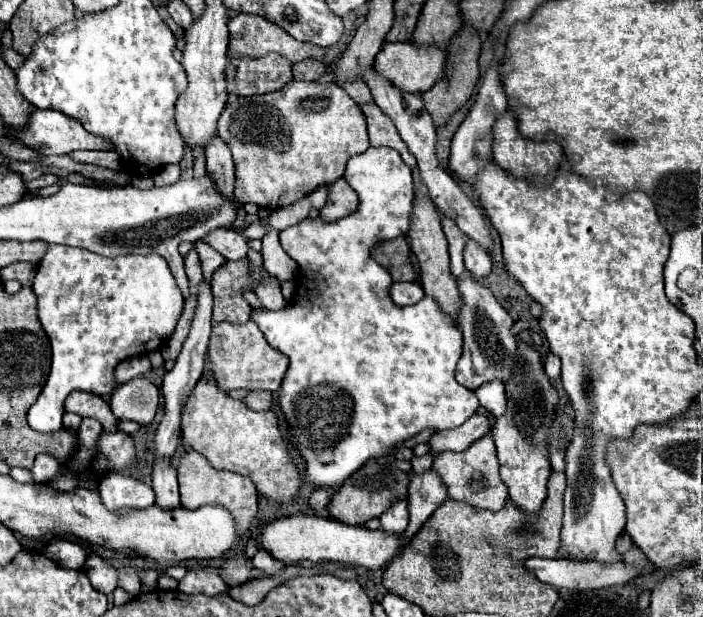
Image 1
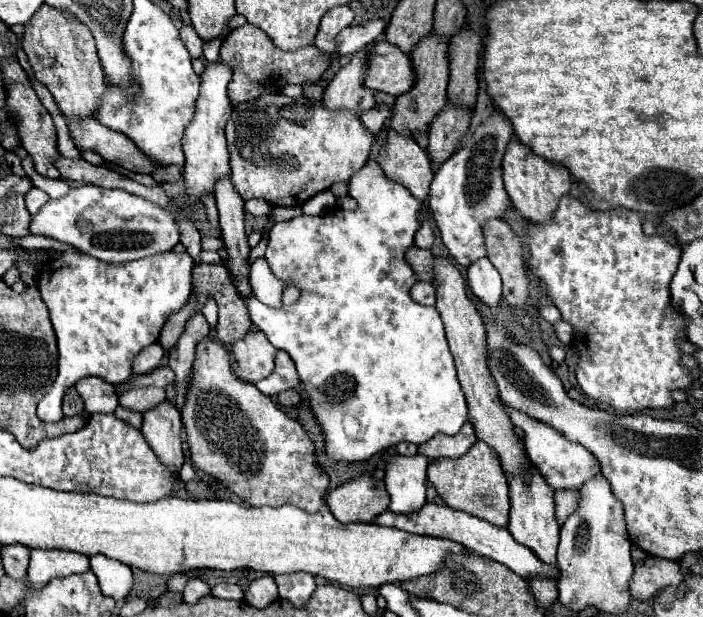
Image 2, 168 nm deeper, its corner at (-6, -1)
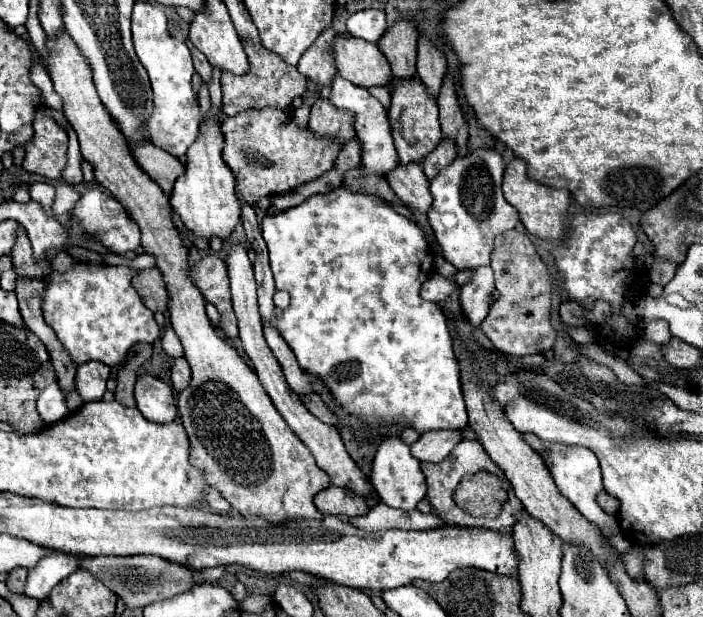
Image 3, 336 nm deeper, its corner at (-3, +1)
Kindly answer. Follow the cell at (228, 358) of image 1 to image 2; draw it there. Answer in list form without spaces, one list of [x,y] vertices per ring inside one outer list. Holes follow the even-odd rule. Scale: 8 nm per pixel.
[[[254,331],[232,345],[232,355],[236,361],[236,375],[256,383],[272,373],[276,347],[272,347],[262,331]]]

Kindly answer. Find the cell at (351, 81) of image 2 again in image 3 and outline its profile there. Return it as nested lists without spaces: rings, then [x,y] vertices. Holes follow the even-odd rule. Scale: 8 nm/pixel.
[[[329,99],[315,101],[311,107],[309,129],[313,129],[317,135],[335,135],[341,145],[355,137],[353,115],[345,109],[333,107]]]

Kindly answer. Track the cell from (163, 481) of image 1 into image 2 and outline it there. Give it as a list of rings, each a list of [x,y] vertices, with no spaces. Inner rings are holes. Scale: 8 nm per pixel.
[[[172,401],[160,403],[148,411],[144,411],[142,433],[150,447],[156,451],[162,463],[180,471],[182,467],[182,445],[180,445],[180,411]]]

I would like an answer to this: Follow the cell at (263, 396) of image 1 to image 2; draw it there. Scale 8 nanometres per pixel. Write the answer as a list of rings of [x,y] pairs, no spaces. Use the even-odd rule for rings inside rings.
[[[288,389],[288,391],[284,391],[284,393],[278,395],[278,403],[280,405],[286,405],[286,407],[296,407],[300,401],[302,401],[302,397],[294,389]]]

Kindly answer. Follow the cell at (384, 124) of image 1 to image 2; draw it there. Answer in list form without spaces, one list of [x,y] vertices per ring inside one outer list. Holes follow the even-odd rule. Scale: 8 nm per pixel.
[[[388,129],[388,139],[378,155],[378,163],[388,179],[404,185],[418,201],[426,199],[430,181],[434,179],[434,169],[430,157],[416,141]]]

